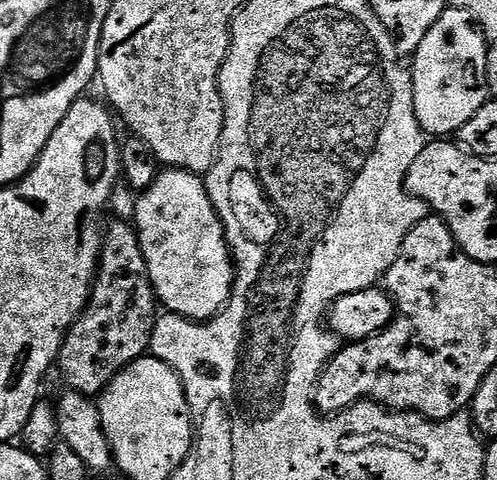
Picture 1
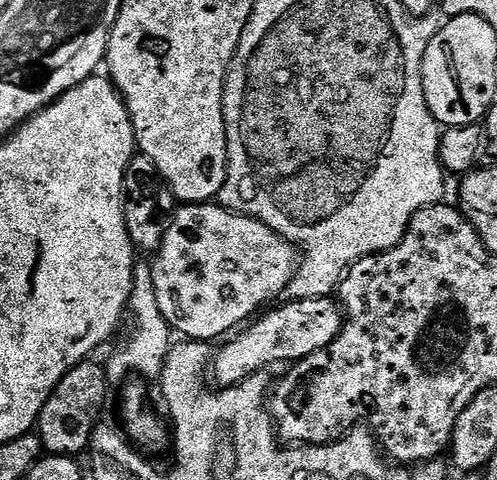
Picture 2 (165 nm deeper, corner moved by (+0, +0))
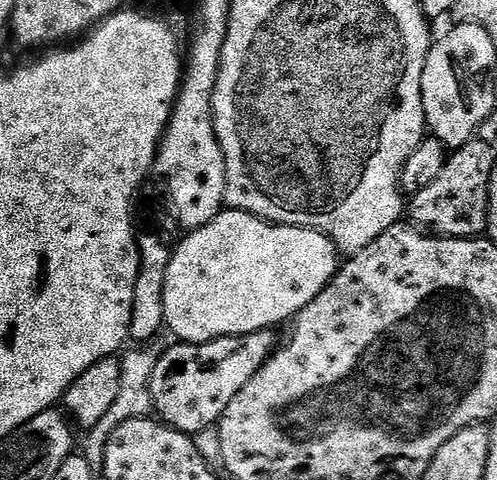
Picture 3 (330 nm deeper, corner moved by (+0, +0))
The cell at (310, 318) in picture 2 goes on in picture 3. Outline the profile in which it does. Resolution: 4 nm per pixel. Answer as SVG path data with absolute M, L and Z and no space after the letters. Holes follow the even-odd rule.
M269 330L245 336L223 336L205 344L176 342L173 348L164 348L159 353L149 382L155 415L179 432L189 434L219 425L234 394L254 378L257 370L272 355L278 344L276 334Z

